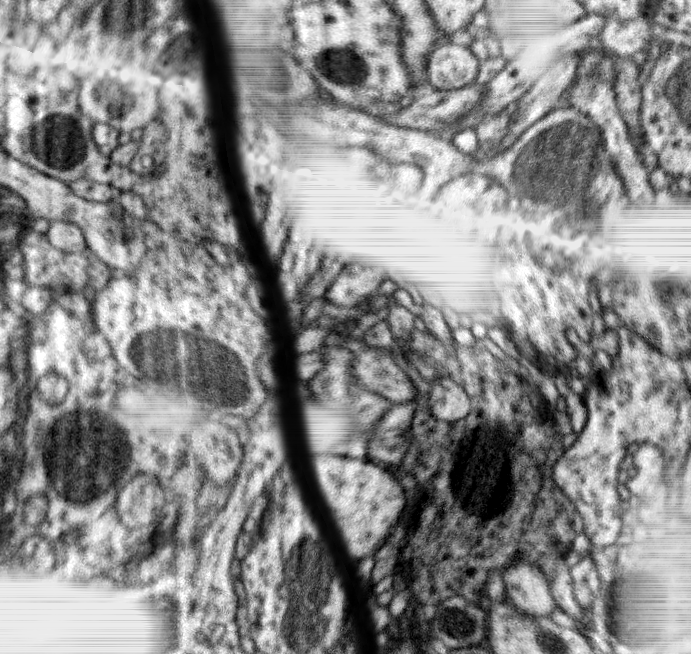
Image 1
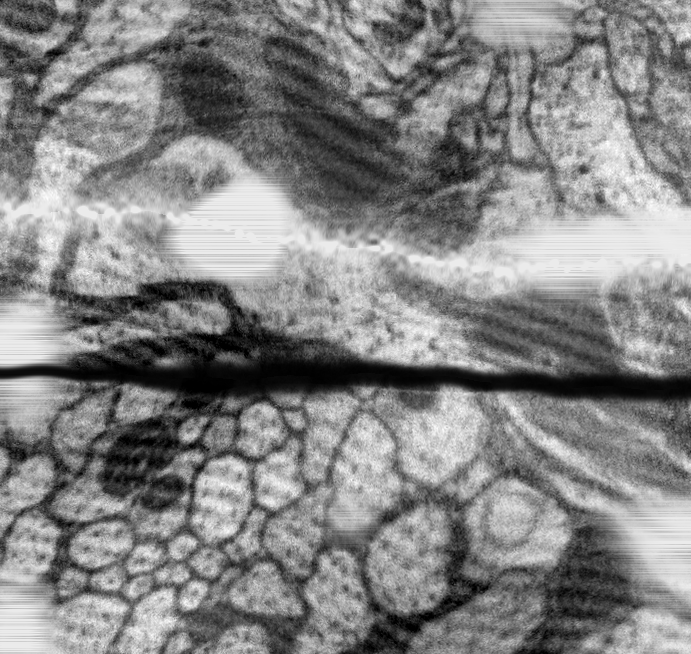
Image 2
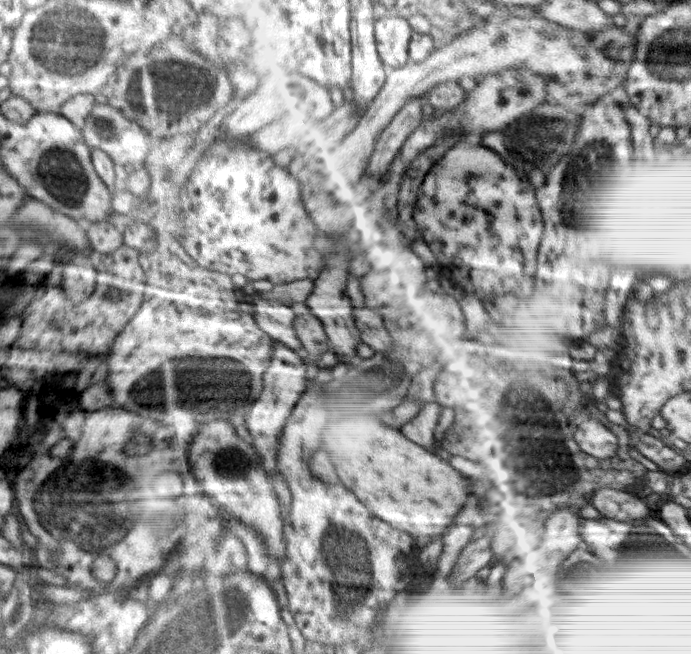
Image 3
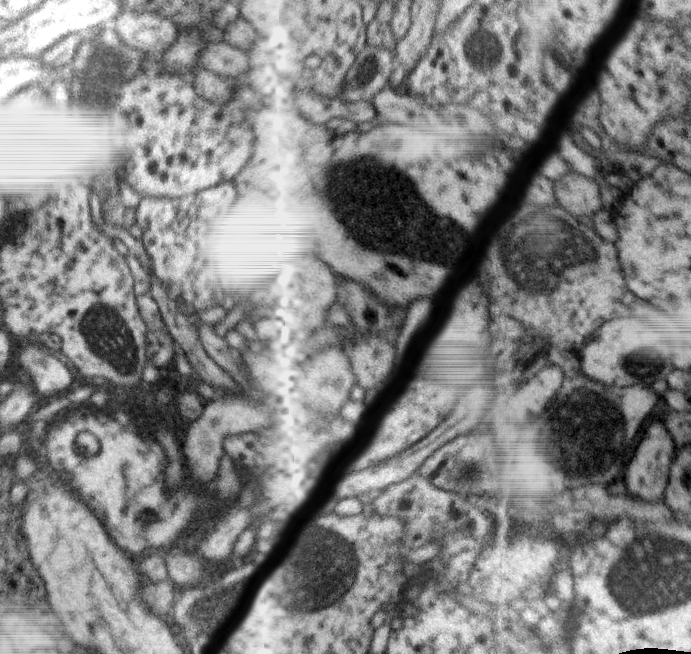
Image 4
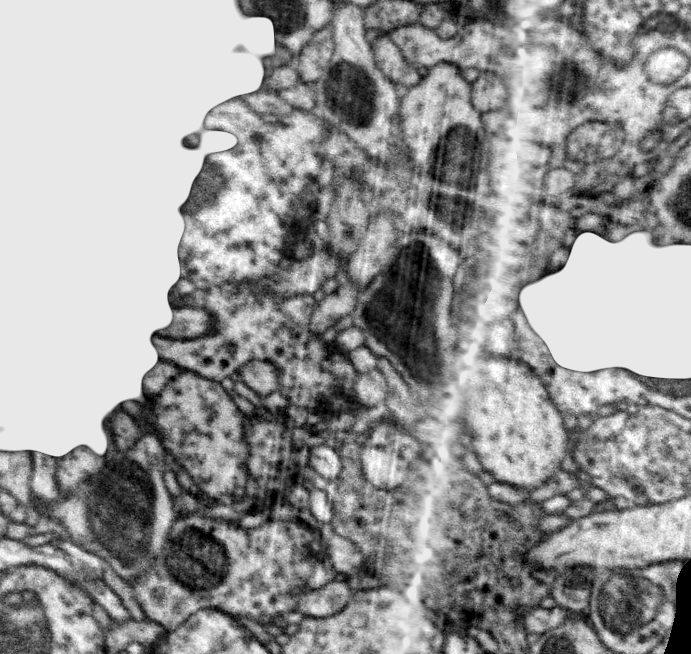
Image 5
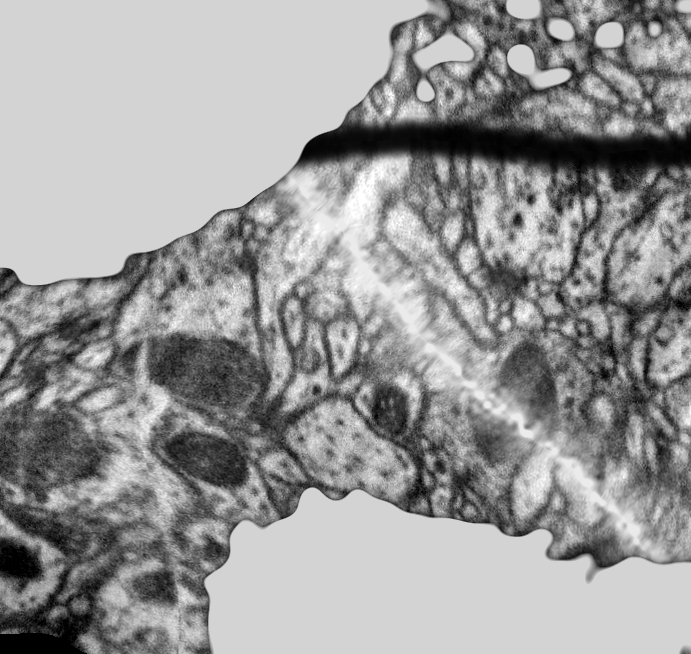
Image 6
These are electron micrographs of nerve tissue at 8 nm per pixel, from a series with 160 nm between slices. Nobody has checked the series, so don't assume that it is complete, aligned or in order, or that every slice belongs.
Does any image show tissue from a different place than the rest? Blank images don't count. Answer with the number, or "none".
2

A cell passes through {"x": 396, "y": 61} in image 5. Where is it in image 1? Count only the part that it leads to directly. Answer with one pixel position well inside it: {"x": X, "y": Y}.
{"x": 64, "y": 237}

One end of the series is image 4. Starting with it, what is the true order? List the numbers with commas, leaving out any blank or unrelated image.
4, 6, 3, 1, 5

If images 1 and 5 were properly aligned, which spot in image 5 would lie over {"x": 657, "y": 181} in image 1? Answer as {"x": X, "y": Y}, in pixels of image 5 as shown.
{"x": 111, "y": 617}

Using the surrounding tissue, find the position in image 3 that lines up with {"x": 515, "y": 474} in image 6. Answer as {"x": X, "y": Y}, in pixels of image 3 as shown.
{"x": 549, "y": 494}

